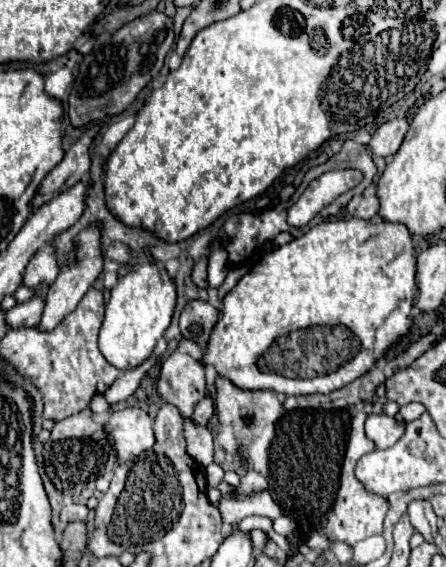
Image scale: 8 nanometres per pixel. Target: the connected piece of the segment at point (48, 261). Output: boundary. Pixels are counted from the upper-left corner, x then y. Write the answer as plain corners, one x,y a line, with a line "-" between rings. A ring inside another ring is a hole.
45,245
27,263
21,285
29,287
33,291
47,289
55,281
57,275
59,275
59,267
57,267
57,259
55,259
55,249
51,245

